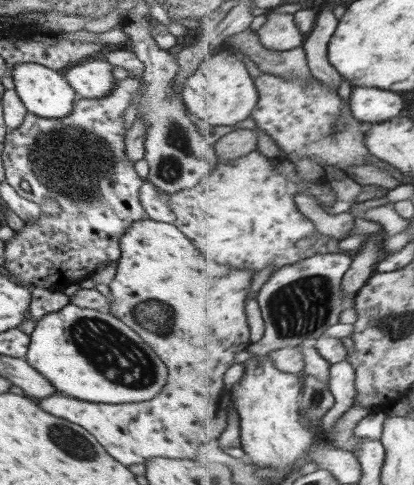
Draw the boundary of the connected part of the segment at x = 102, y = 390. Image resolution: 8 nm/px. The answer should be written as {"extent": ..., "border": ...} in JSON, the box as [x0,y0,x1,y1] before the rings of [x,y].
{"extent":[23,302,167,404],"border":[[[69,302],[60,310],[45,313],[35,322],[23,359],[42,378],[54,384],[57,394],[88,403],[124,404],[150,400],[166,384],[167,368],[136,332],[110,313],[80,308]]]}

